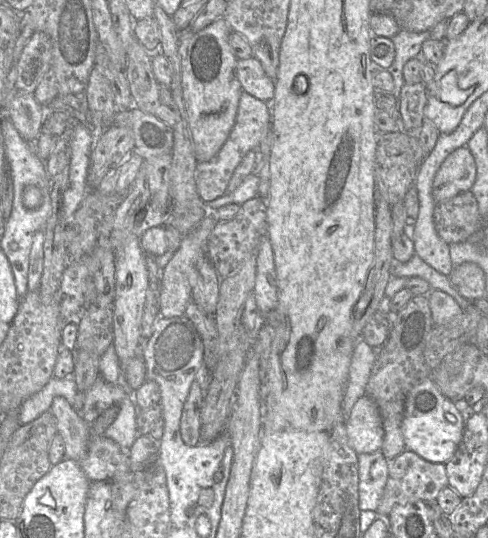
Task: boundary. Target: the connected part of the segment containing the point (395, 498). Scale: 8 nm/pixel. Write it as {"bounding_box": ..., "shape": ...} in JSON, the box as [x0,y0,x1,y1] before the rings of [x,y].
{"bounding_box":[375,449,448,518],"shape":[[[405,449],[398,457],[389,461],[388,480],[375,512],[379,517],[387,518],[396,505],[416,500],[424,501],[427,504],[435,502],[446,486],[448,486],[448,477],[445,464],[426,461],[411,450]]]}

